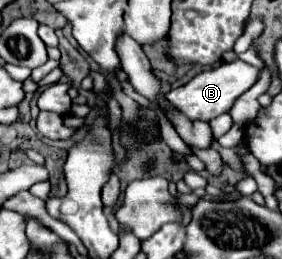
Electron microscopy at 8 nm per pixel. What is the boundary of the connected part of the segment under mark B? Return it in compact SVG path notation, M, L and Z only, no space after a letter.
M234 60L230 64L220 64L218 68L200 72L186 86L170 90L166 94L166 98L168 98L168 102L172 102L172 106L176 106L188 118L210 122L212 118L216 118L216 116L220 116L224 112L230 112L230 108L236 102L236 98L242 96L246 90L250 90L256 84L258 74L260 74L260 70L256 66L246 64L242 60Z

